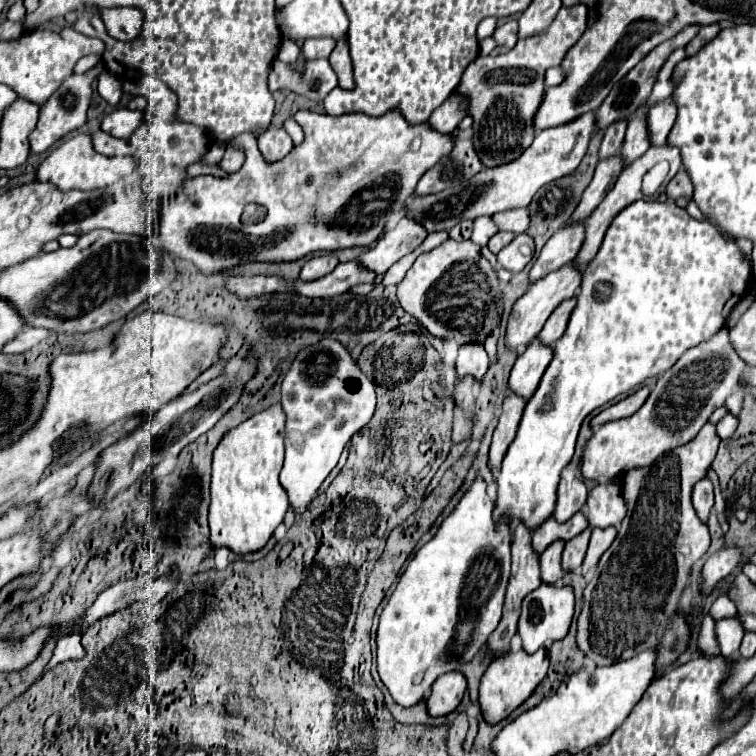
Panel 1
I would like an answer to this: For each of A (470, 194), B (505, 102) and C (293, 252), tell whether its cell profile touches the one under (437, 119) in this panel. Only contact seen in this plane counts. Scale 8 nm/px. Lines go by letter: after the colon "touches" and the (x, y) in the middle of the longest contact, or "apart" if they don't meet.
A: apart
B: touches (467, 96)
C: touches (436, 129)

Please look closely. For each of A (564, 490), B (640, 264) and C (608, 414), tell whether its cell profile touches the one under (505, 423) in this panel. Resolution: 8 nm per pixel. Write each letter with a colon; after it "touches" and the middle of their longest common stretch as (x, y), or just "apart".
A: apart
B: touches (512, 440)
C: apart

